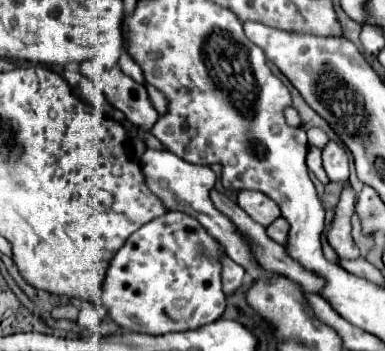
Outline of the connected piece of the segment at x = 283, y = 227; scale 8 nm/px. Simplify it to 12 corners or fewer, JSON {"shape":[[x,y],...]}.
{"shape":[[280,217],[266,229],[268,237],[284,245],[288,235],[288,221]]}

